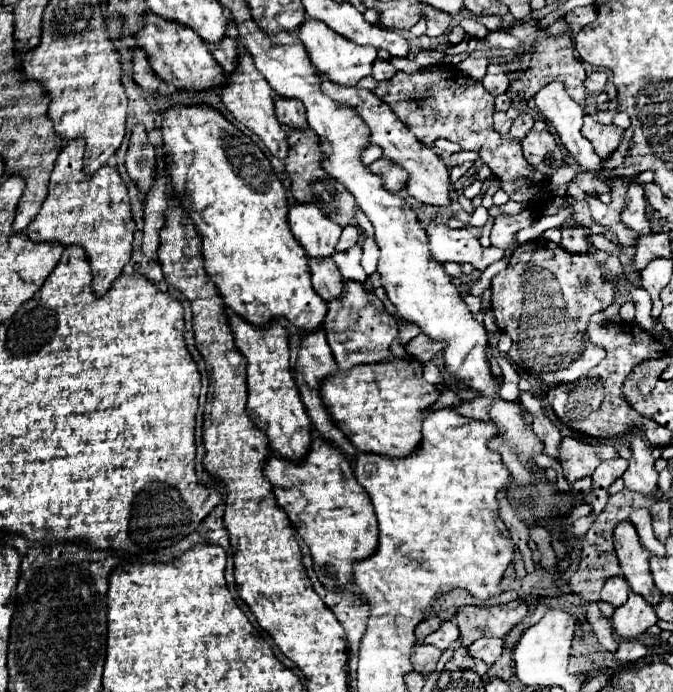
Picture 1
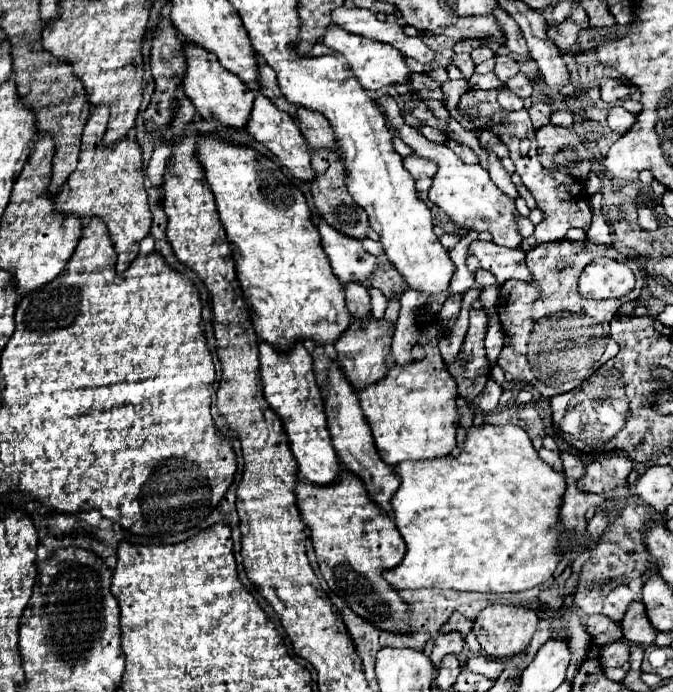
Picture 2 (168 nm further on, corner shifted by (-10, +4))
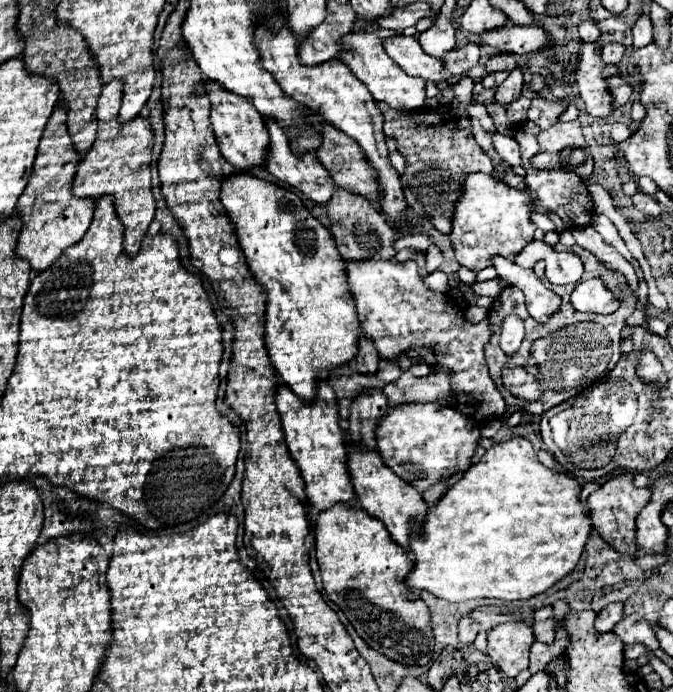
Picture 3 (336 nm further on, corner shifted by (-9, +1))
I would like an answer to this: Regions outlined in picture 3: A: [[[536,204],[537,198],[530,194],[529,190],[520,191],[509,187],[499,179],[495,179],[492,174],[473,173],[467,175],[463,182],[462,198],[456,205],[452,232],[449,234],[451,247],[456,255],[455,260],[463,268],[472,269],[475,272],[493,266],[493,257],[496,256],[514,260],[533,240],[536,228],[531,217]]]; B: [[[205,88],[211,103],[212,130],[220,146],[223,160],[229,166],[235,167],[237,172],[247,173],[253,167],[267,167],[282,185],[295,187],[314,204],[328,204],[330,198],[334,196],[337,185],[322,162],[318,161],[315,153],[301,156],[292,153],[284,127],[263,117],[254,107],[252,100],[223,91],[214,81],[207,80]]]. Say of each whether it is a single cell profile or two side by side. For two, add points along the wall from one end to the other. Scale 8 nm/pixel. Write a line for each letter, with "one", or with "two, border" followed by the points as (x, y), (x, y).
A: one
B: two, border (266, 119), (269, 151), (265, 166)

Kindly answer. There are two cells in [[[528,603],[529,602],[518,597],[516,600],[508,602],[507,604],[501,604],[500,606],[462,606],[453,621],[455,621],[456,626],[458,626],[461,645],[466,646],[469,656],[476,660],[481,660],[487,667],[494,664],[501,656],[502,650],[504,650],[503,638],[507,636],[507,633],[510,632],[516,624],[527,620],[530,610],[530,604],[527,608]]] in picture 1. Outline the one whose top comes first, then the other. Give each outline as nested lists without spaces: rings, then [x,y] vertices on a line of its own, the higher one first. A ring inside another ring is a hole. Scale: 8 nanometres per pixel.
[[[518,597],[500,606],[462,606],[453,619],[460,632],[461,645],[469,647],[483,637],[505,638],[516,624],[527,620],[530,610],[528,603]]]
[[[483,637],[466,647],[469,656],[481,660],[490,667],[499,659],[504,650],[503,639],[498,637]]]

